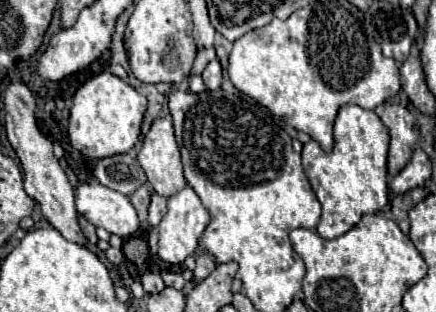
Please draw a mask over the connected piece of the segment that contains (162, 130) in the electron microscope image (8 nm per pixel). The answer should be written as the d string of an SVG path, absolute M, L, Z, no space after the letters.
M160 117L160 119L156 119L152 123L148 135L144 137L142 149L138 151L138 163L144 169L144 173L148 177L148 183L156 191L156 193L152 191L148 225L158 227L162 217L166 215L166 205L168 205L166 197L172 197L174 193L178 193L178 191L182 191L186 187L186 179L182 175L182 163L180 163L180 149L178 149L178 143L174 139L174 129L172 129L172 119L170 117Z

